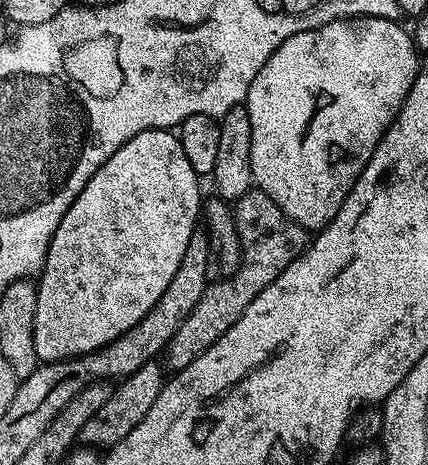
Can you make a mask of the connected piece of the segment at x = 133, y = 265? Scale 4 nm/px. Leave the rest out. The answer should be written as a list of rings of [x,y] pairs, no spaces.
[[[145,130],[132,136],[90,177],[80,196],[64,212],[36,282],[34,347],[39,363],[91,354],[124,336],[148,316],[156,300],[164,296],[164,288],[172,284],[184,248],[188,248],[188,240],[199,225],[204,194],[198,191],[198,182],[200,175],[188,164],[177,133],[170,130]]]

